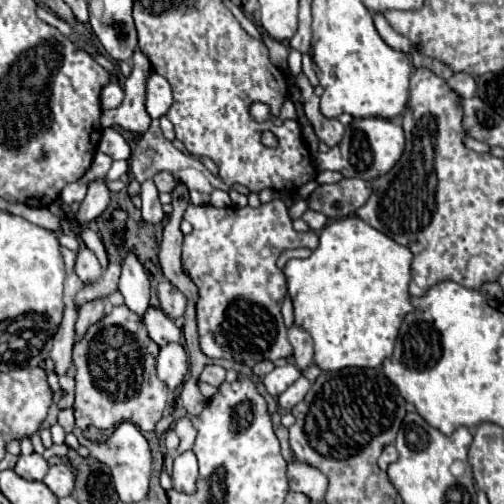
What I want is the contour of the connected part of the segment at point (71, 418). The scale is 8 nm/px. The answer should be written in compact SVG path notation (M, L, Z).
M67 407L67 409L61 409L59 411L59 419L57 423L65 429L65 433L71 433L73 427L75 427L75 415L73 415L73 407Z

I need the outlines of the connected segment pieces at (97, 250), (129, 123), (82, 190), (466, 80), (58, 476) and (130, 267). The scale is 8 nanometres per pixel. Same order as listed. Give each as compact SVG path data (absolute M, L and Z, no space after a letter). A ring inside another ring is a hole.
M83 227L83 229L81 229L81 237L83 237L85 245L87 245L95 255L97 255L97 259L99 259L101 267L103 267L103 269L107 269L107 265L109 265L109 261L107 261L107 253L105 253L103 243L101 243L101 239L97 237L97 233L93 233L89 227Z
M137 49L131 59L131 67L133 71L123 83L123 103L117 109L102 111L100 124L103 128L119 126L129 133L145 133L151 123L151 117L145 111L145 83L151 73L151 63Z
M69 183L63 187L61 191L61 203L63 205L71 205L71 203L81 203L85 199L87 193L87 185L85 183Z
M455 73L447 79L447 85L461 97L473 97L475 95L475 81L469 73Z
M57 463L51 465L43 483L57 495L57 497L67 497L73 493L75 487L75 473L73 467L67 463Z
M127 255L119 279L119 291L125 297L125 305L137 313L139 317L145 315L145 309L149 309L149 279L145 275L143 265L135 255Z

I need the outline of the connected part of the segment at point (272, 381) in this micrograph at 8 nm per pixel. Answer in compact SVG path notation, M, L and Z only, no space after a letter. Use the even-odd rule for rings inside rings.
M287 363L283 367L275 367L269 375L265 375L263 383L265 383L265 389L271 397L279 397L299 377L301 377L301 371L293 363Z

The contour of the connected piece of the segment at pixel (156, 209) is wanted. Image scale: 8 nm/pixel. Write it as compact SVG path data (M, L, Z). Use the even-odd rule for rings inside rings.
M147 180L141 185L141 215L143 221L151 225L161 225L165 213L163 213L162 204L159 201L159 192L153 180Z

